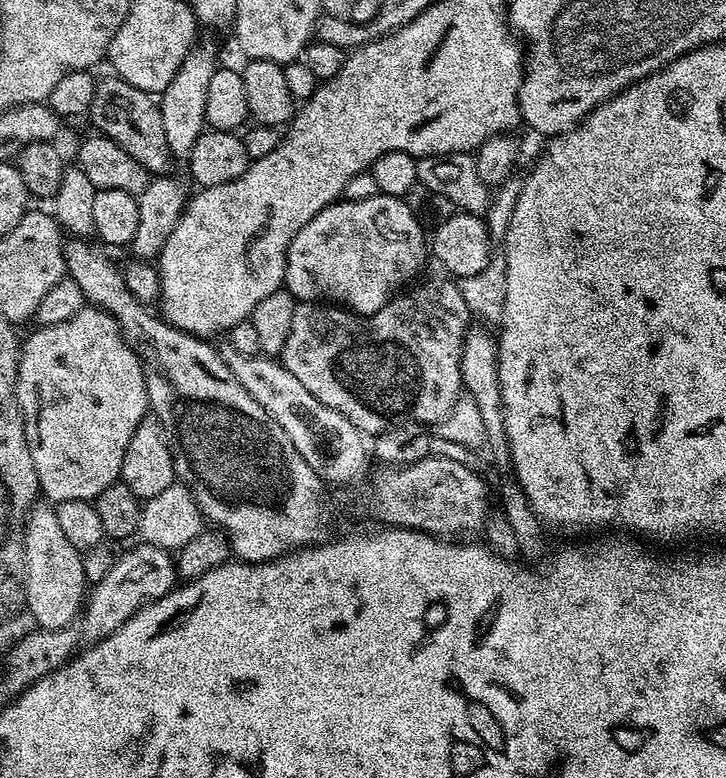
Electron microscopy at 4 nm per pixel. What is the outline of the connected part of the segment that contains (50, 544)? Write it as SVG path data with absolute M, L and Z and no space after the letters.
M38 504L29 512L24 526L24 604L26 610L36 620L37 627L60 629L69 627L81 611L86 591L85 566L83 555L67 541L59 527L55 509Z

